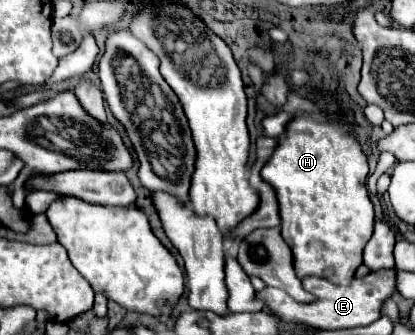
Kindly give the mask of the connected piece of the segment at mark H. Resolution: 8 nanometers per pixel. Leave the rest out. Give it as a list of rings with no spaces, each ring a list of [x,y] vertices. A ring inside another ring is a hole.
[[[323,95],[317,97],[317,105],[321,115],[297,113],[295,119],[287,125],[287,133],[279,141],[267,165],[261,169],[261,177],[267,179],[267,183],[271,183],[277,191],[281,231],[283,239],[293,251],[293,265],[299,279],[315,275],[341,285],[355,277],[357,267],[363,263],[363,247],[373,233],[373,203],[369,201],[365,185],[369,167],[367,157],[355,139],[355,133],[345,123],[339,123],[331,117],[339,113],[339,107],[333,101],[327,101]]]

